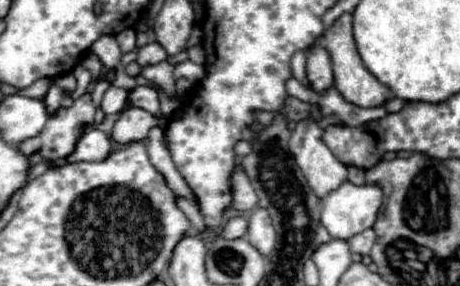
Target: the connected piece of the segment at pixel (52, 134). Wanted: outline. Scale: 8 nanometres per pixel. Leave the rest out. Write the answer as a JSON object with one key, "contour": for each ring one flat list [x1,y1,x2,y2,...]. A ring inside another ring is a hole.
{"contour":[[86,93,86,95,78,97,72,103,72,107,58,109,52,115,48,115,44,129,36,137,30,137,30,139,24,139,22,143,18,143,16,149,26,157,40,153,42,159,46,159,46,161,66,157,74,151,80,131,88,123,92,123,94,111,96,109,92,105,92,99]]}

